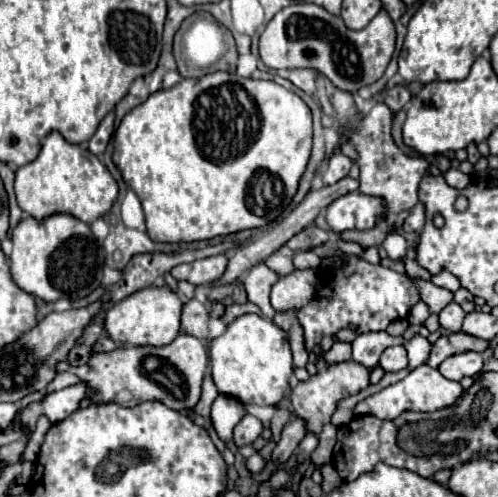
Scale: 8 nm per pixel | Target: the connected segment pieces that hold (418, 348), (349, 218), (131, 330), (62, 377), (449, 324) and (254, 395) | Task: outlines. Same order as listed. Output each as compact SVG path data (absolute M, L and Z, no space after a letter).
M414 335L404 347L408 351L408 371L414 371L418 365L426 363L432 345L428 343L428 339L424 339L420 335Z
M348 193L328 205L326 221L334 231L370 229L376 225L380 213L384 213L380 199L362 193Z
M146 287L122 301L114 303L106 311L104 329L106 329L108 337L120 345L162 347L166 343L172 343L174 337L178 335L180 313L182 313L182 301L174 291L170 291L166 287Z
M60 373L60 375L48 385L46 393L52 393L52 391L58 391L58 389L64 389L64 387L74 385L74 383L78 383L78 381L80 381L80 379L78 379L76 375L72 375L72 373Z
M452 301L440 311L440 325L450 333L458 333L462 329L462 319L464 317L466 317L466 313L462 311L462 307Z
M242 315L226 331L210 341L210 369L216 389L244 405L278 405L292 375L292 355L286 333L260 315Z

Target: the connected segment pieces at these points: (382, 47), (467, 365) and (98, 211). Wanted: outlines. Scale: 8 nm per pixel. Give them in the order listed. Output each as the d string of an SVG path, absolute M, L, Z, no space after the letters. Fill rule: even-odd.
M298 3L284 7L268 23L260 35L260 57L268 69L314 69L328 77L340 91L356 93L364 85L378 81L394 53L394 23L382 9L364 29L352 31L336 15L314 3ZM328 29L336 33L336 41L328 39Z
M468 351L468 353L458 353L458 355L450 355L448 359L444 359L438 367L438 371L452 381L460 381L462 377L474 377L482 371L482 355L476 351Z
M54 131L42 141L40 155L16 171L14 191L20 209L36 221L66 213L84 223L92 223L110 211L118 195L118 185L96 155L80 145L70 145Z

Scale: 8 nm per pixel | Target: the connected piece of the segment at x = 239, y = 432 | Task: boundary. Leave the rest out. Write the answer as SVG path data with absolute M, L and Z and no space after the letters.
M244 415L244 419L234 427L234 445L236 447L244 447L244 445L250 445L254 443L254 439L262 433L262 423L254 417L254 415Z

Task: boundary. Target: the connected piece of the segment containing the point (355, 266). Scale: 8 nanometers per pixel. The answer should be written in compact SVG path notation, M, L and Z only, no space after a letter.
M348 255L344 265L324 271L316 297L306 307L298 309L306 351L314 351L322 343L322 337L334 337L340 329L346 327L354 327L356 333L386 331L392 321L406 319L418 301L418 289L406 273L398 273L380 263L372 265L360 255Z

